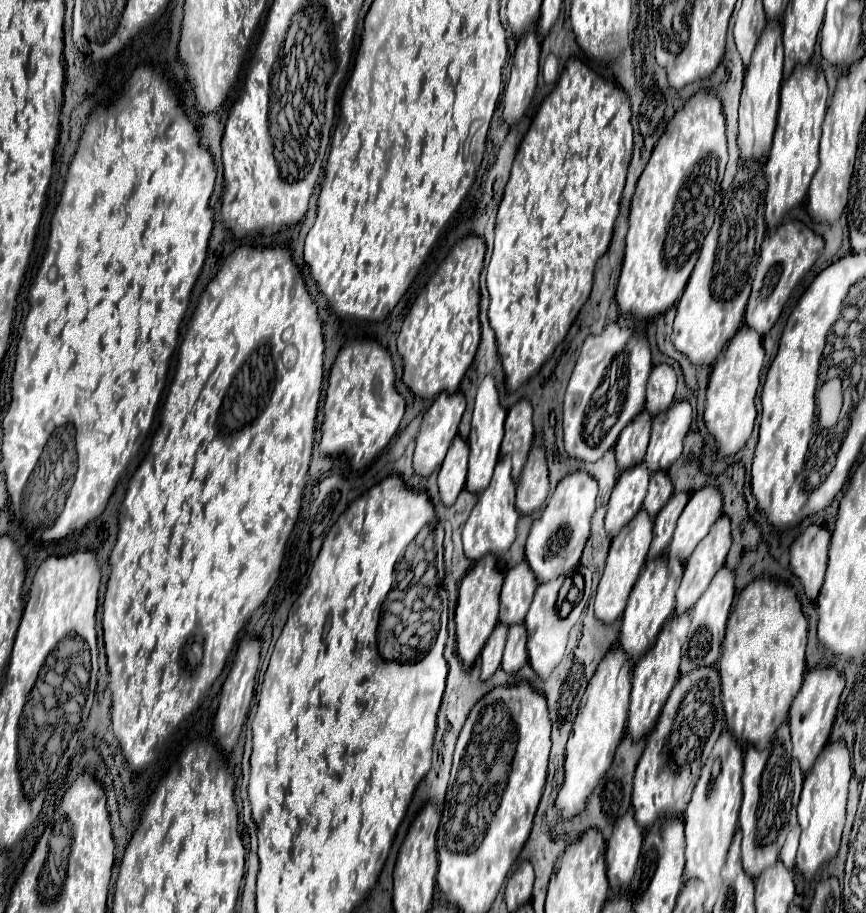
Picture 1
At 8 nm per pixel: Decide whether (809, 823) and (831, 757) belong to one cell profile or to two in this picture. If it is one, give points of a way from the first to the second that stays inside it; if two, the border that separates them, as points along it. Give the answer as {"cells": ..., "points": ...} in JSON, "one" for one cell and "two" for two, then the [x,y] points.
{"cells":"one","points":[[814,821],[825,765]]}

